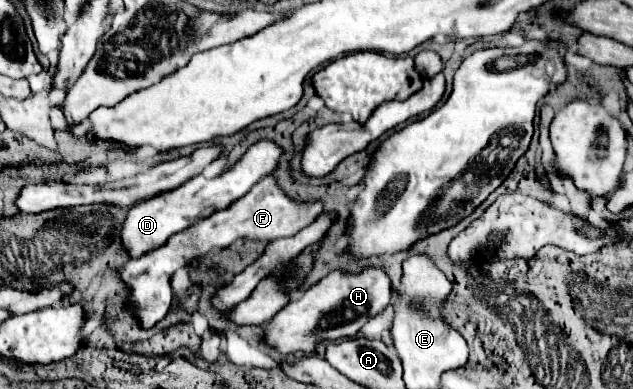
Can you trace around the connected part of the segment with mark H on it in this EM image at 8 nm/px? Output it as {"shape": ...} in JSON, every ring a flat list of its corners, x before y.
{"shape":[[363,268,361,272,335,270,317,284,309,286,301,296,293,298,265,328,265,342,281,354,297,350,311,352,321,340,343,340,355,336,369,318,379,314,391,300,389,276,379,268]]}

